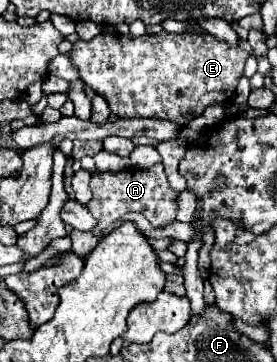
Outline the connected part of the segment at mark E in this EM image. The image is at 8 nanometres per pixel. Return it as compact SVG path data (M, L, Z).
M159 32L155 36L139 36L129 40L127 34L99 34L93 40L79 40L71 50L73 64L79 68L79 76L85 84L89 84L97 94L103 94L109 102L109 108L119 118L165 118L185 126L189 120L199 116L207 106L229 102L235 94L237 82L243 74L243 66L247 60L247 52L241 48L233 48L225 42L219 42L211 34L169 34Z

